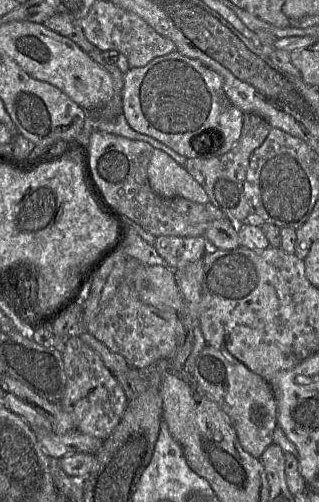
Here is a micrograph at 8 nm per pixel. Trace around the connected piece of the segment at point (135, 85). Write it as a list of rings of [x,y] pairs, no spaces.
[[[177,50],[152,59],[143,67],[129,68],[122,89],[123,114],[133,130],[148,135],[188,158],[210,158],[227,153],[239,140],[243,112],[232,104],[223,90],[221,76],[198,59]]]

